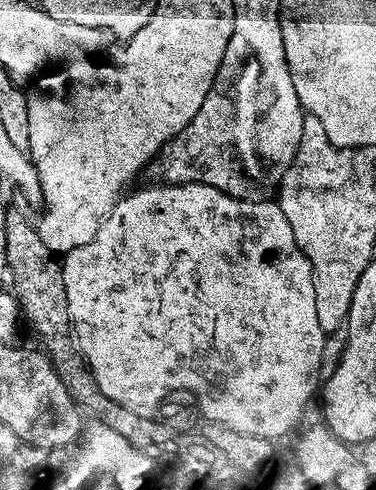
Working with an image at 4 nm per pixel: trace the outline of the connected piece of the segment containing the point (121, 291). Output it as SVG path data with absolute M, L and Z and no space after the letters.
M197 182L178 184L177 186L171 184L155 185L148 186L145 190L133 189L131 192L125 193L120 201L117 202L116 207L110 212L110 216L106 216L102 228L98 228L98 236L94 236L94 240L90 240L90 244L82 244L82 248L74 248L69 254L63 255L62 258L64 279L66 280L66 304L68 305L70 320L72 321L72 333L76 336L76 345L79 346L80 354L84 361L88 363L98 388L102 388L102 392L106 396L110 396L110 400L122 404L122 408L130 408L130 412L138 412L138 416L146 416L147 418L153 417L159 411L160 405L164 403L170 392L185 390L186 392L194 392L194 396L198 396L201 415L207 421L226 424L226 428L235 428L238 432L247 432L250 436L262 436L269 440L277 440L276 438L290 433L292 429L295 431L297 429L296 421L303 416L304 409L308 406L308 401L315 394L317 397L318 387L322 382L320 365L322 364L322 352L324 351L326 335L322 324L318 324L318 311L314 305L314 276L310 268L310 260L306 260L302 248L298 248L298 240L294 240L294 231L290 229L290 220L286 220L286 216L282 216L282 208L279 201L276 200L261 200L259 202L242 200L241 198L230 196L218 188L210 188L206 184L198 184Z

